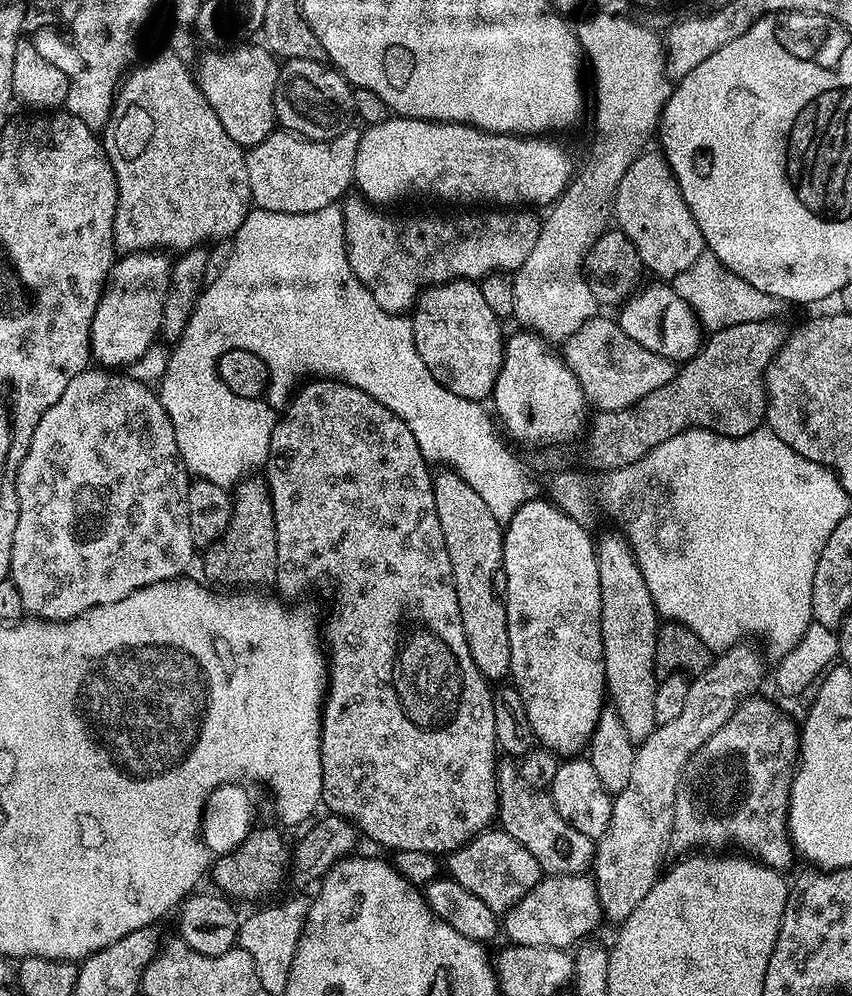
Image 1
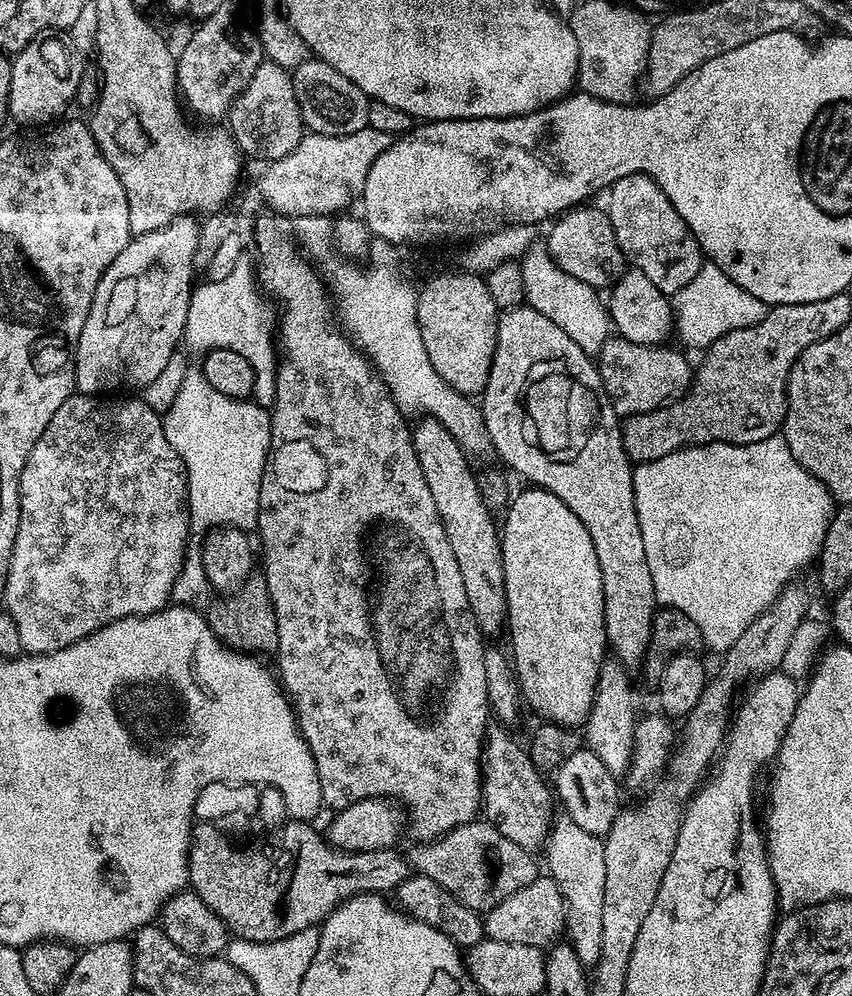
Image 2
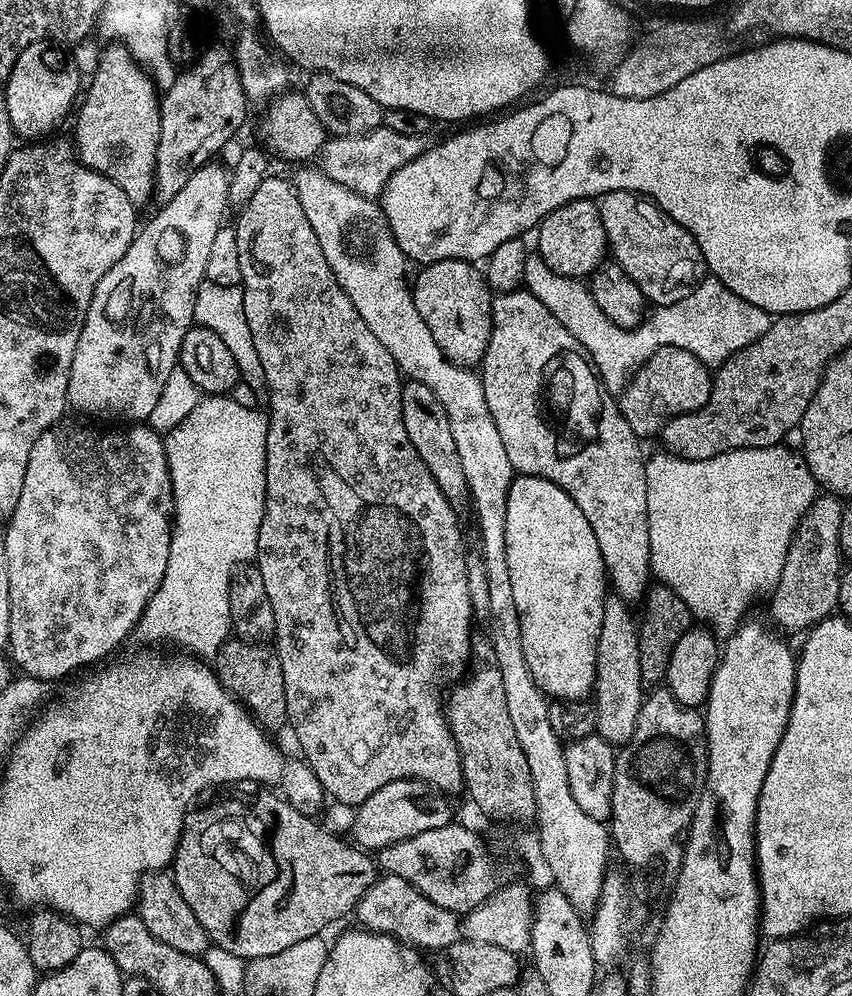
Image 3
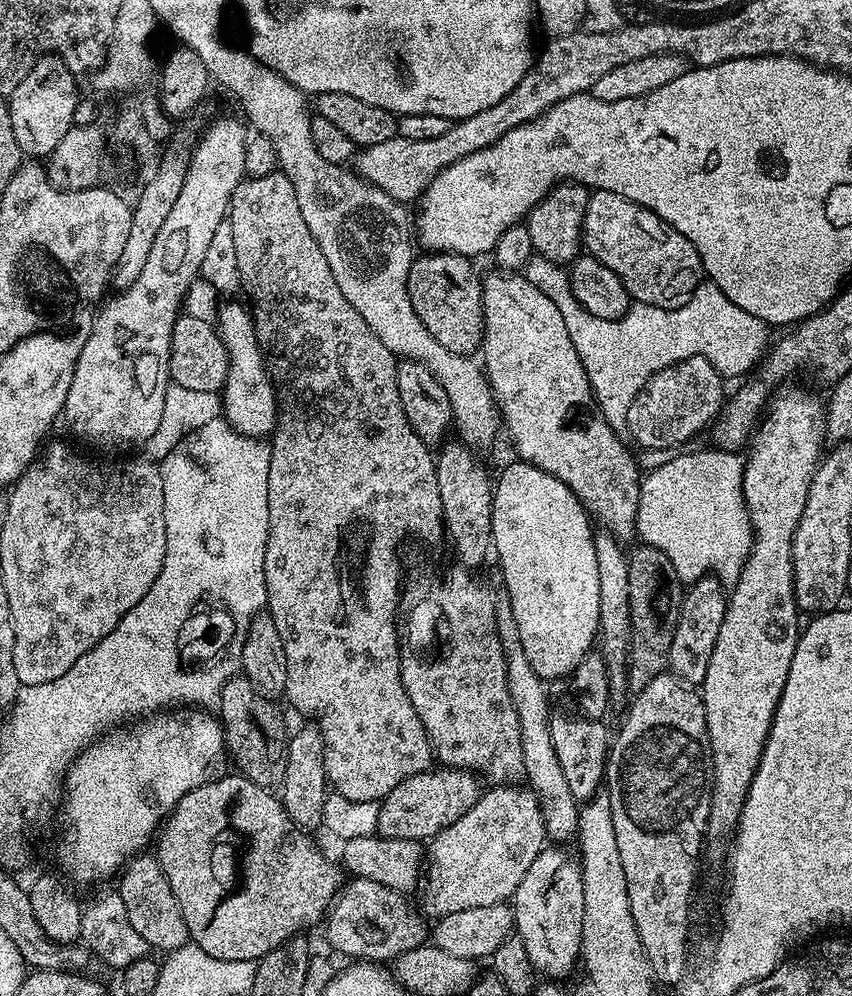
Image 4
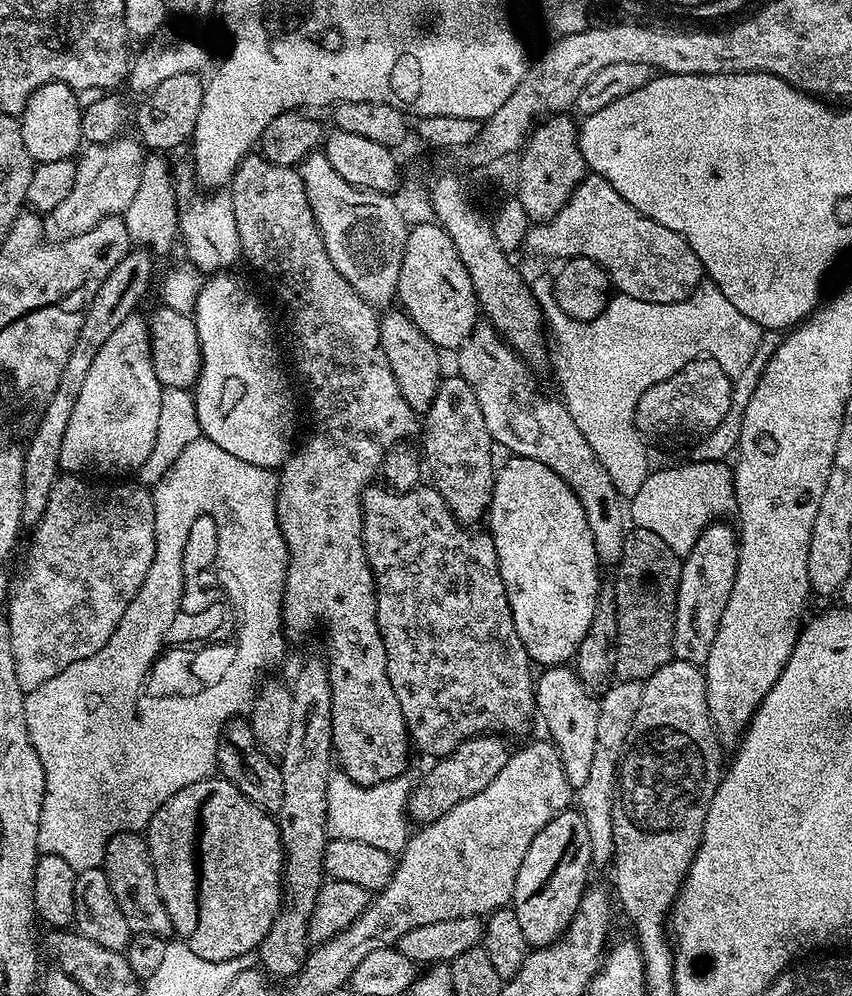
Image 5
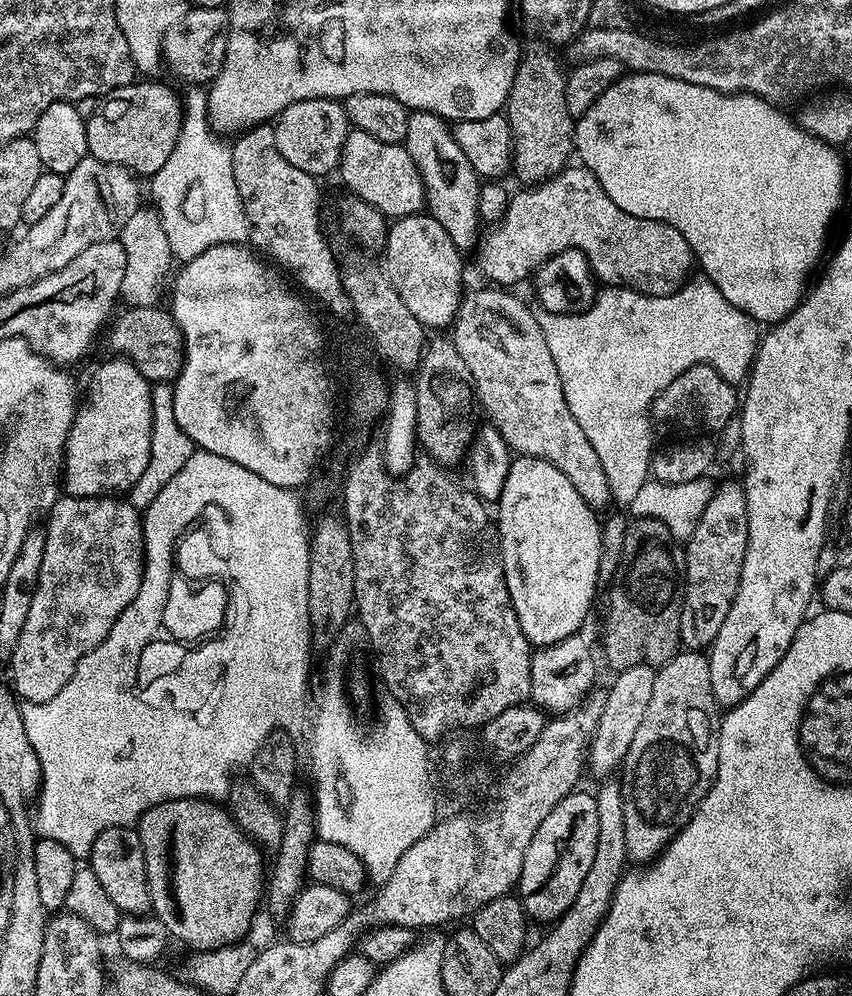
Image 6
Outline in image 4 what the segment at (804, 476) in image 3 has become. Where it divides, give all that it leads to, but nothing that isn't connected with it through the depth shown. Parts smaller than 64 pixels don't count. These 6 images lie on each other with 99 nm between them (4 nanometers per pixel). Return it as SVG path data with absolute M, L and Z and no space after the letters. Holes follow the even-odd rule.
M681 451L640 481L636 536L662 550L688 586L709 574L725 586L735 584L752 549L754 533L744 501L745 457L739 451L715 451Z

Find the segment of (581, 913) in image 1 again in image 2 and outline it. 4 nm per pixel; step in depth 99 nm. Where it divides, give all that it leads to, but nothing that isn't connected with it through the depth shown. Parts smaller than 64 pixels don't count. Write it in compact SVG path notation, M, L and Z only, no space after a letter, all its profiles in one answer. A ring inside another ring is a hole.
M547 874L539 875L529 886L503 899L484 916L487 939L511 942L515 945L534 945L539 948L555 943L565 931L567 912L565 902L557 884ZM560 934L560 937L558 937Z

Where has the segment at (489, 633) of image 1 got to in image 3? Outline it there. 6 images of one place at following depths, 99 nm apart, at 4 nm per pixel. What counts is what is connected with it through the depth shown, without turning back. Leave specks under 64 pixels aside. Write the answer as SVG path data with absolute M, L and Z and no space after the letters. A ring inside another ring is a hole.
M408 380L401 387L402 426L406 426L406 434L410 434L410 442L414 442L414 450L418 450L418 458L426 462L426 470L430 470L434 482L446 494L446 498L454 506L460 506L468 500L466 473L462 471L462 458L458 455L458 446L454 443L454 434L450 430L450 418L446 418L446 409L438 402L434 390L430 386L422 386L422 382Z

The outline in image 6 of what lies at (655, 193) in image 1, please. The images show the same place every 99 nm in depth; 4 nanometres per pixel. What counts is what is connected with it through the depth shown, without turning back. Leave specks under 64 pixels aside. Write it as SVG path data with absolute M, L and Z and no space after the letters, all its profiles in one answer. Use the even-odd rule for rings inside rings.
M569 166L564 171L552 176L543 184L535 186L524 186L519 189L521 192L511 197L508 201L508 209L506 214L494 226L489 227L487 231L479 237L478 243L474 249L476 255L476 264L480 267L480 272L485 276L485 281L491 282L496 286L512 286L508 284L520 284L524 279L531 277L536 269L544 265L551 256L558 254L562 250L578 250L590 262L592 267L592 275L596 277L601 285L610 288L629 288L635 292L641 292L647 296L672 296L678 289L688 283L694 272L694 257L690 246L686 242L686 238L682 238L682 234L678 234L678 230L674 230L674 226L666 226L666 222L654 222L650 218L634 218L634 214L626 214L626 210L618 210L618 206L614 206L614 202L610 202L610 194L606 194L606 190L602 190L602 186L598 182L598 178L594 178L594 174L589 168L583 166Z

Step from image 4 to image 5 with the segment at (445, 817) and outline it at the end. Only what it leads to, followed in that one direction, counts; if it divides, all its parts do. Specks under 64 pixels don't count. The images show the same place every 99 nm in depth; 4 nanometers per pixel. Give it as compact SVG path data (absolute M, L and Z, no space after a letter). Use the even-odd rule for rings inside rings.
M485 734L483 736L470 736L463 740L449 756L439 757L436 764L418 783L408 795L408 814L417 825L423 826L442 818L458 802L466 802L466 798L474 798L478 790L486 790L498 774L502 774L502 766L506 766L510 755L509 741L500 734Z

